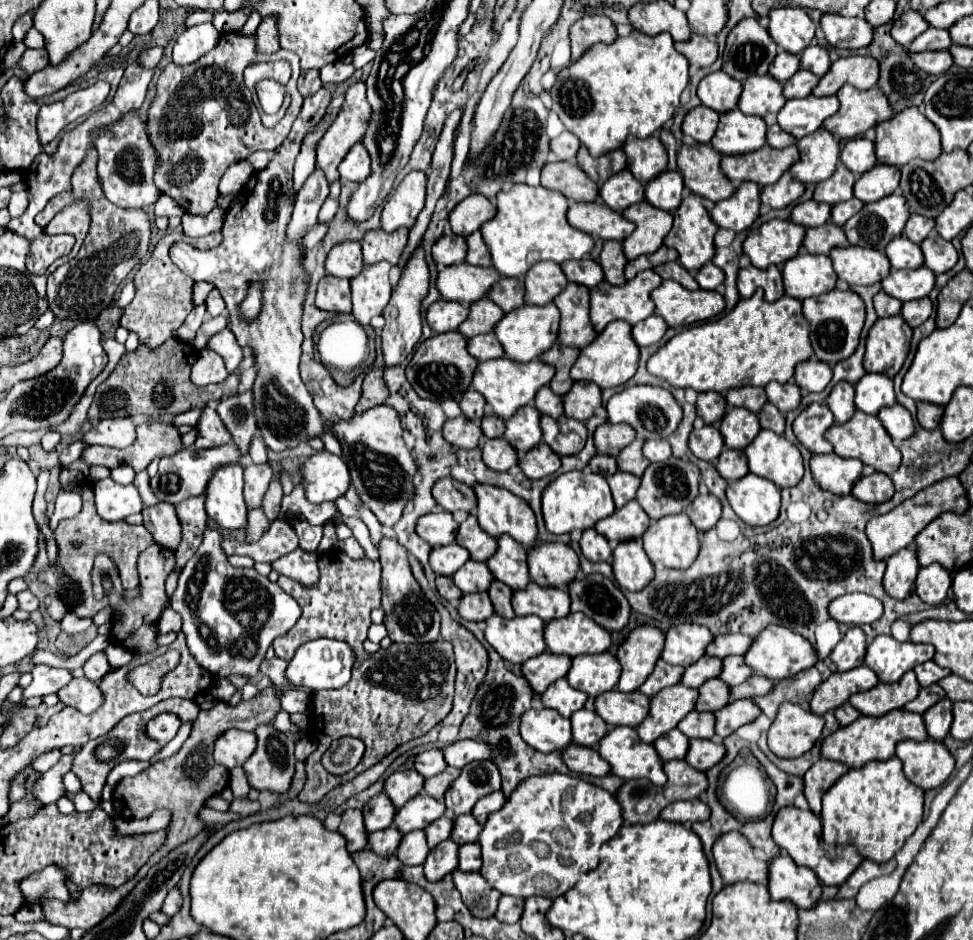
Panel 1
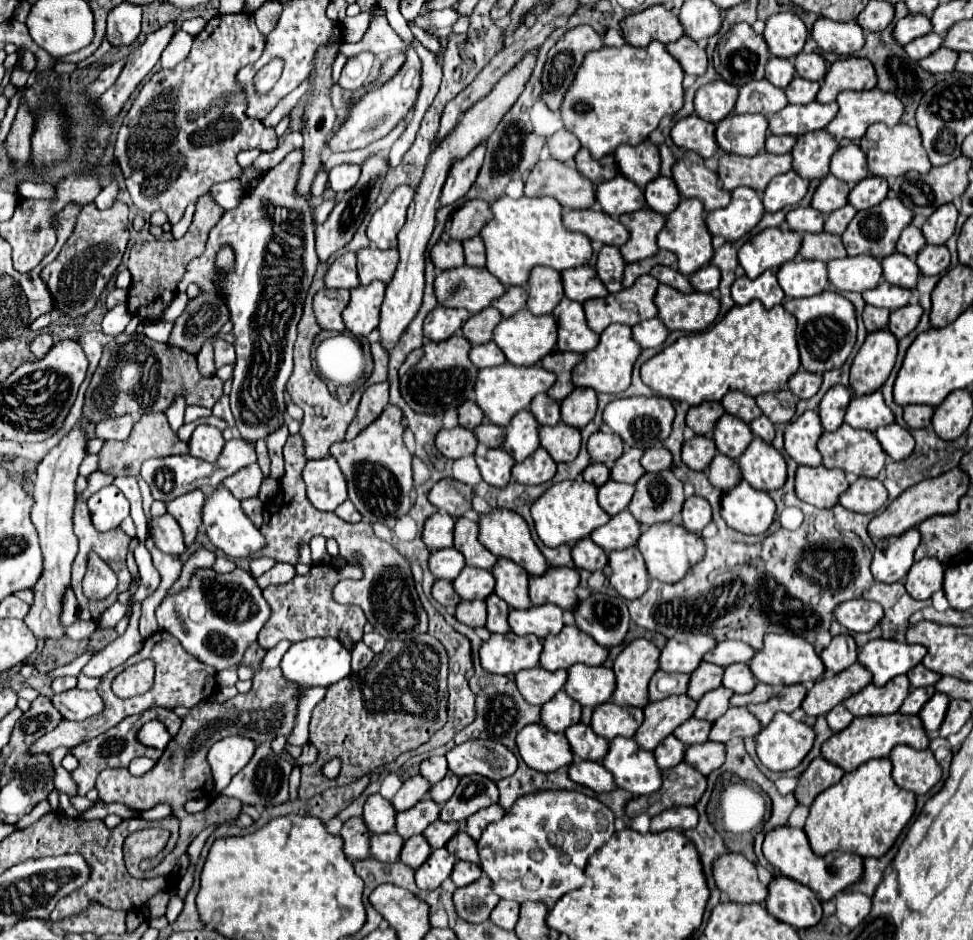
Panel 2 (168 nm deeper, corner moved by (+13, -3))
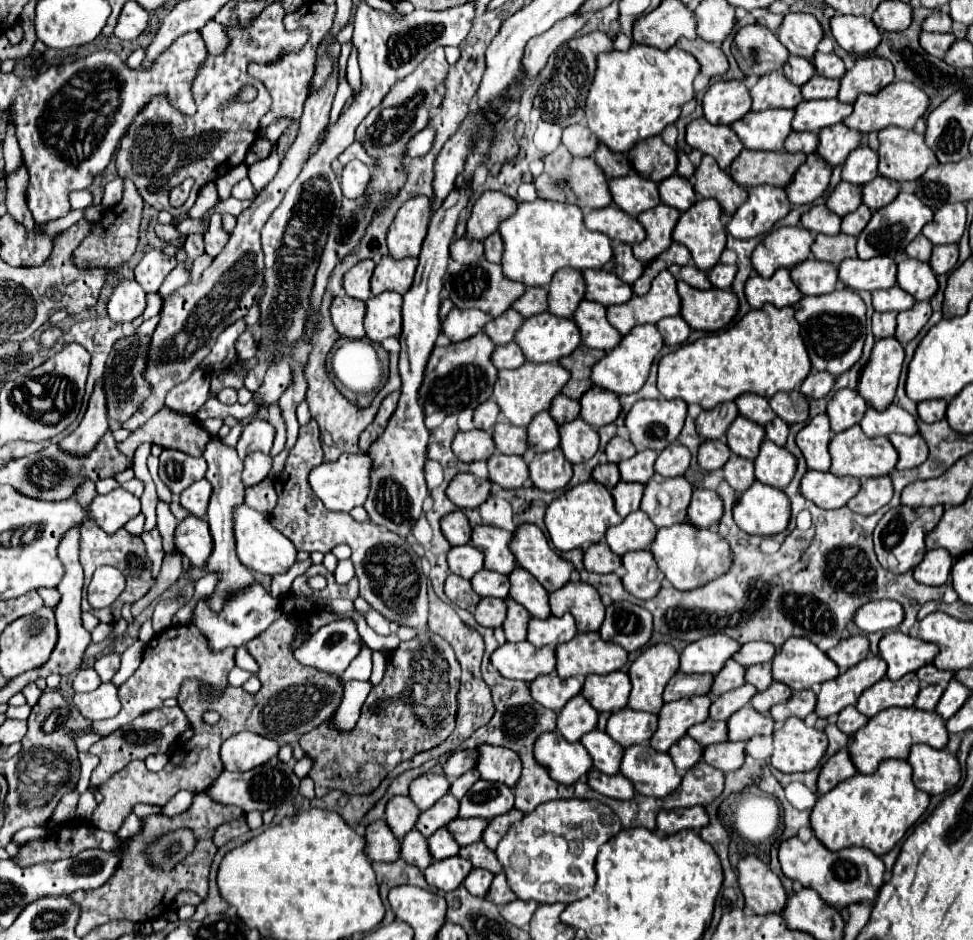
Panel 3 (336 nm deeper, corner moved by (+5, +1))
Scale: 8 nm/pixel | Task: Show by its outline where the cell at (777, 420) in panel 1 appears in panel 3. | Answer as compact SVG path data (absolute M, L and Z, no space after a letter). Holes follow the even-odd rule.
M775 417L771 423L765 425L765 433L767 433L769 441L773 441L779 447L783 447L785 441L787 441L787 435L789 435L789 425L783 419Z

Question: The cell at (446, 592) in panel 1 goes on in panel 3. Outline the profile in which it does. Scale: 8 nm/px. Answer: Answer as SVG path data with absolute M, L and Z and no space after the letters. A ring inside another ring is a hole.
M449 575L447 577L447 583L445 583L445 595L449 597L451 603L455 603L457 607L461 609L467 609L467 611L475 611L477 603L481 601L481 597L473 591L471 583L459 575Z

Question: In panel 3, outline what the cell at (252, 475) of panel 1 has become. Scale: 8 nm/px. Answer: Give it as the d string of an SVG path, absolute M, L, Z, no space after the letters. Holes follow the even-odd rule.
M253 451L253 453L249 453L245 457L243 465L245 465L245 469L243 469L243 483L245 483L245 487L257 485L271 471L271 455L265 455L261 451Z

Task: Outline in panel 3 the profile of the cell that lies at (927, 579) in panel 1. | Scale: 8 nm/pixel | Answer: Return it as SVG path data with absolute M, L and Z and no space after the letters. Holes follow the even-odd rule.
M933 549L933 551L927 551L923 561L915 567L913 577L923 585L937 587L947 581L951 565L953 565L953 559L951 555L947 555L947 551Z

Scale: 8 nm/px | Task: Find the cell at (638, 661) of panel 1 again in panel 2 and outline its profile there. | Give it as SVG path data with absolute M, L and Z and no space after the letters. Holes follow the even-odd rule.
M639 637L633 639L613 661L613 671L617 677L617 685L613 691L613 703L617 705L647 705L647 683L651 675L659 669L657 665L659 649Z

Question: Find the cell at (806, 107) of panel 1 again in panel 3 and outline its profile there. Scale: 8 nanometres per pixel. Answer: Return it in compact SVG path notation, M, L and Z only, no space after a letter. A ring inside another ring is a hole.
M823 99L823 101L801 101L795 109L793 131L813 131L819 133L823 127L841 123L847 115L851 115L853 105L841 103L839 99Z

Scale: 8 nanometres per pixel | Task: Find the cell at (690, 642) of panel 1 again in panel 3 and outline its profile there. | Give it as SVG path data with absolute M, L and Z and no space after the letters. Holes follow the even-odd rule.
M727 635L703 637L689 643L681 653L683 673L711 673L717 675L725 663L739 651L739 643Z

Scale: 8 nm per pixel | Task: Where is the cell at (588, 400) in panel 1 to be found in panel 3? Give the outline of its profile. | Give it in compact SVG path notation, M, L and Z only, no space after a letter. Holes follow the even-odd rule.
M591 387L591 391L587 391L587 395L583 395L579 403L581 403L581 419L595 429L613 423L621 413L619 395L601 387Z

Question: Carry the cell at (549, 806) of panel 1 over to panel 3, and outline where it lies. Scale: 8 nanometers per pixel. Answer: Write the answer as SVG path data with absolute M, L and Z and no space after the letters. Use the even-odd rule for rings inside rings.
M559 799L543 803L543 807L527 813L523 821L515 823L515 827L507 831L495 855L519 899L569 905L593 891L597 881L595 857L599 847L621 831L619 817L609 807L605 807L605 813L597 813L595 807L597 803L587 799Z

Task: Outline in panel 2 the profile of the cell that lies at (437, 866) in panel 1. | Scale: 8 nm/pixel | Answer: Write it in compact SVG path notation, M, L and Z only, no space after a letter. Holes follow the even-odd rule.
M433 849L429 859L415 871L415 881L419 889L437 889L455 865L455 857L447 849Z

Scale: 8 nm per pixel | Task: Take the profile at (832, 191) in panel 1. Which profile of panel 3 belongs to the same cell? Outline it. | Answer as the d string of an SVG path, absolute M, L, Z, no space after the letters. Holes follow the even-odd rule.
M841 181L837 185L837 189L827 199L827 207L833 213L837 213L839 217L845 217L847 213L853 213L861 203L863 203L861 201L861 187L853 185L853 183L847 183L847 181Z

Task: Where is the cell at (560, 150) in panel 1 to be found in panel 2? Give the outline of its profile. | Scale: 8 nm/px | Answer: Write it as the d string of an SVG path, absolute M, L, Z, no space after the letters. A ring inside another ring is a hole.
M561 129L547 139L549 155L557 161L571 161L579 147L581 147L579 139L575 139L575 135L571 135L567 129Z

